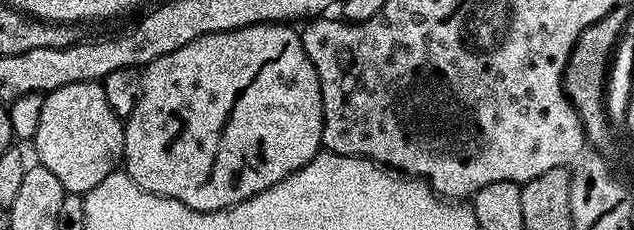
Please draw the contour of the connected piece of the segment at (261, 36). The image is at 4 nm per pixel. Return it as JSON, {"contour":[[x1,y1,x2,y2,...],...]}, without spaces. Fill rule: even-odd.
{"contour":[[285,22,253,24,249,28,240,28,234,32,220,32,195,38,195,42,187,42,187,46,179,46,179,50,171,54,163,54,163,58,151,62,144,69,141,78,141,97,137,99,135,110,124,121,124,125,123,168,140,188,160,196,169,196,173,200,183,202,196,212,218,212,224,208,234,208,244,200,251,199,255,194,275,186,283,178,287,178,295,170,311,162,311,158,315,158,317,153,322,151,323,98,319,90,319,78,315,74,315,66,303,50,300,31]]}

